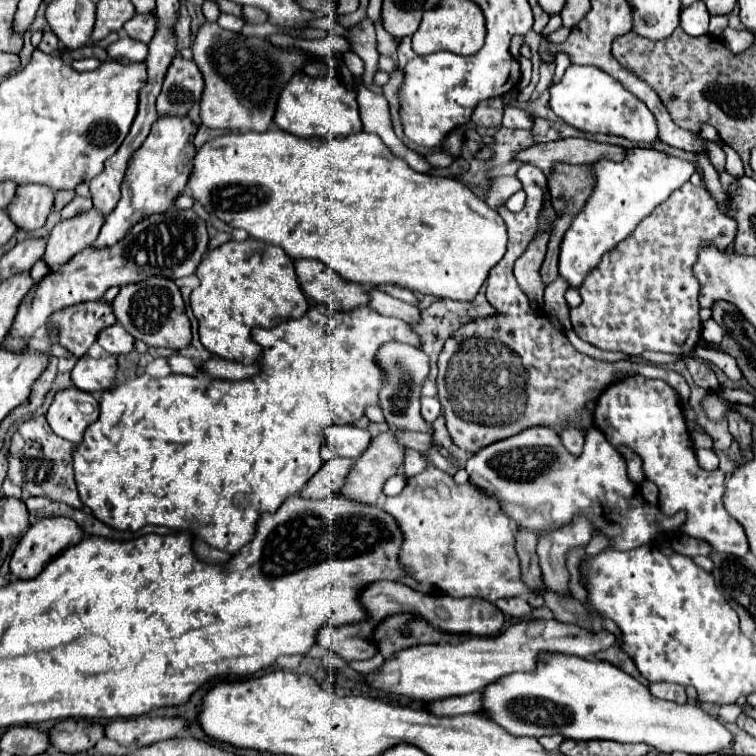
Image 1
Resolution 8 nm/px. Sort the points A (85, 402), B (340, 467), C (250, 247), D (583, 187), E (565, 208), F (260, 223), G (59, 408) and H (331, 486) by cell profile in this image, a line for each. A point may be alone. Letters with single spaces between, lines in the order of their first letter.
A G
B H
C
D E
F

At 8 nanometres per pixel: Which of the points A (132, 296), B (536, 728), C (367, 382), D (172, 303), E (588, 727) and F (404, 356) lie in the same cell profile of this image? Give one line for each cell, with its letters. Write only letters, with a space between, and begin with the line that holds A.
A D
B E
C
F

